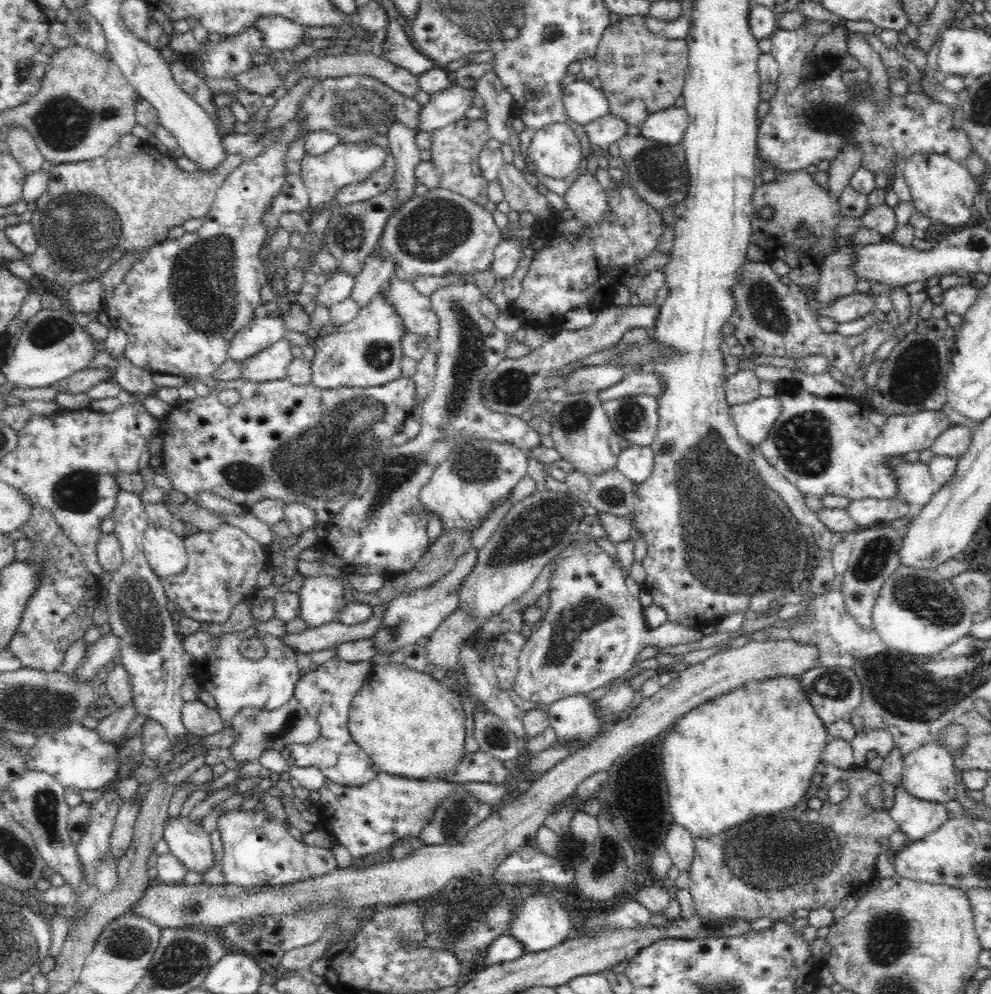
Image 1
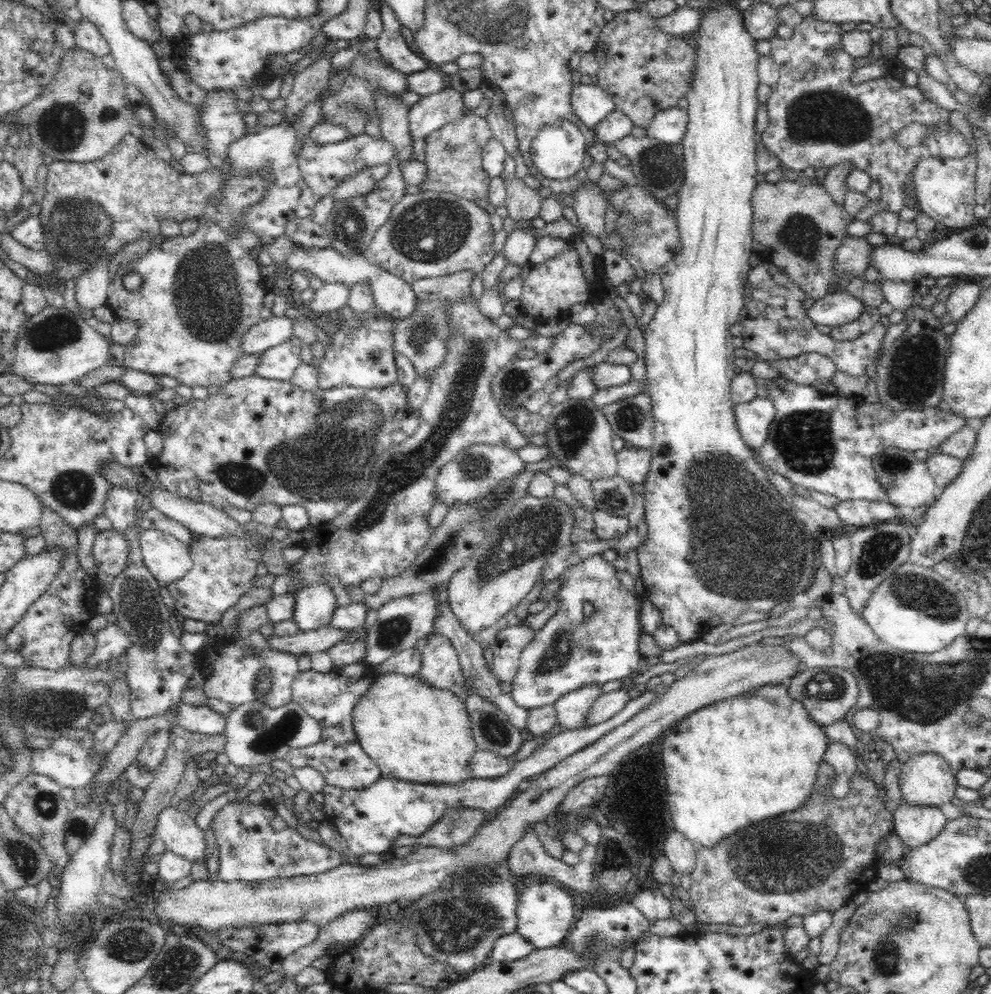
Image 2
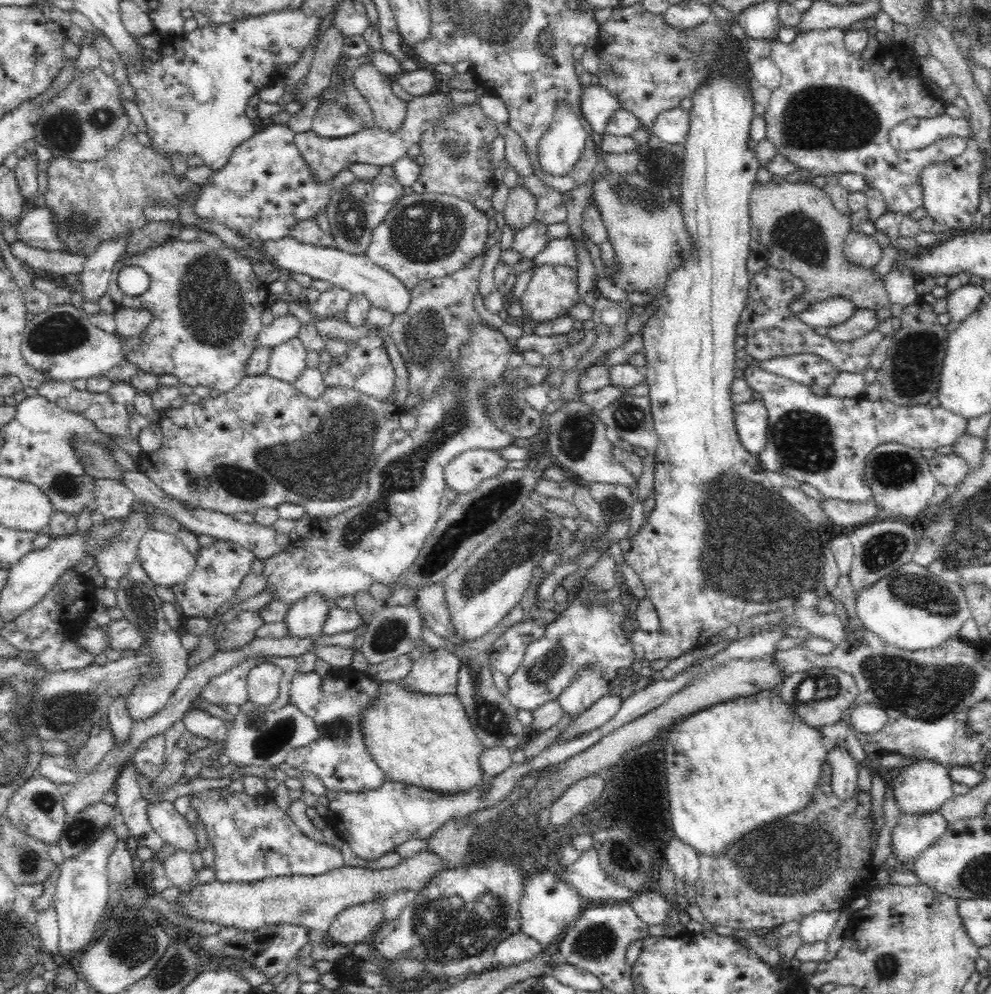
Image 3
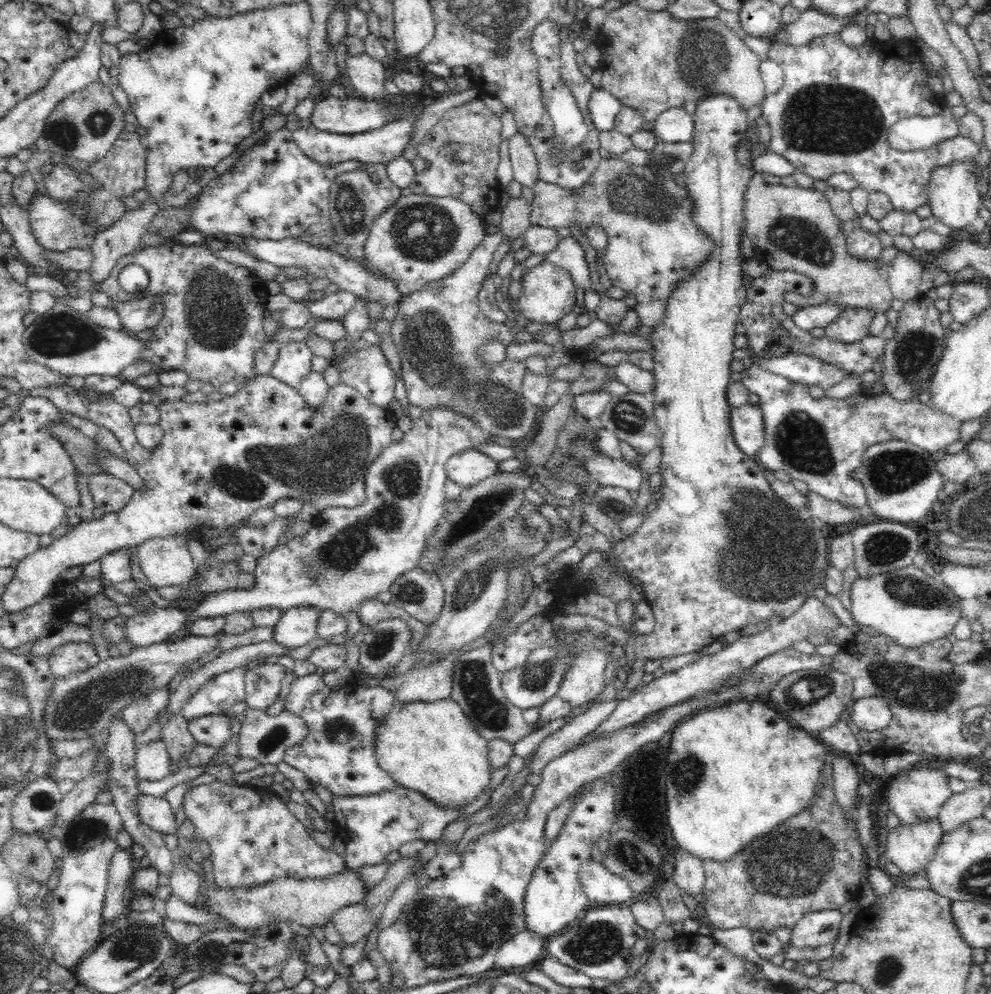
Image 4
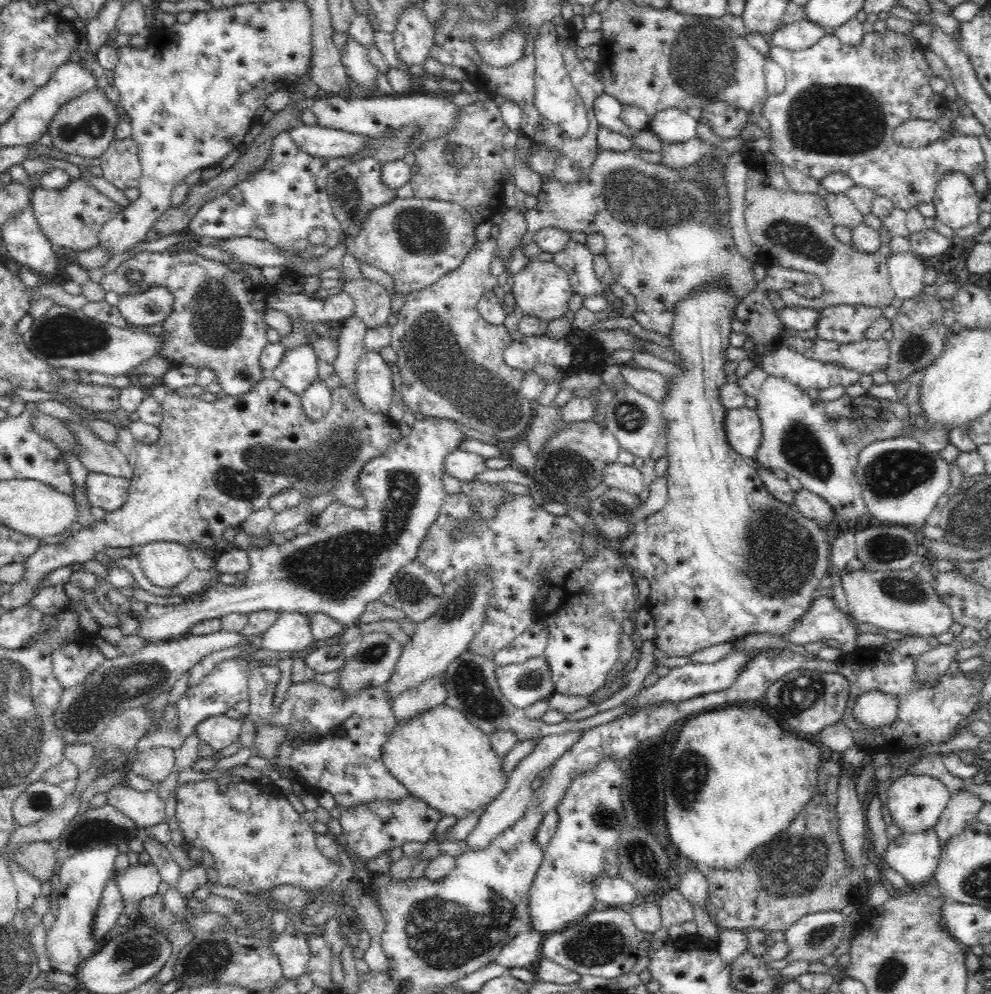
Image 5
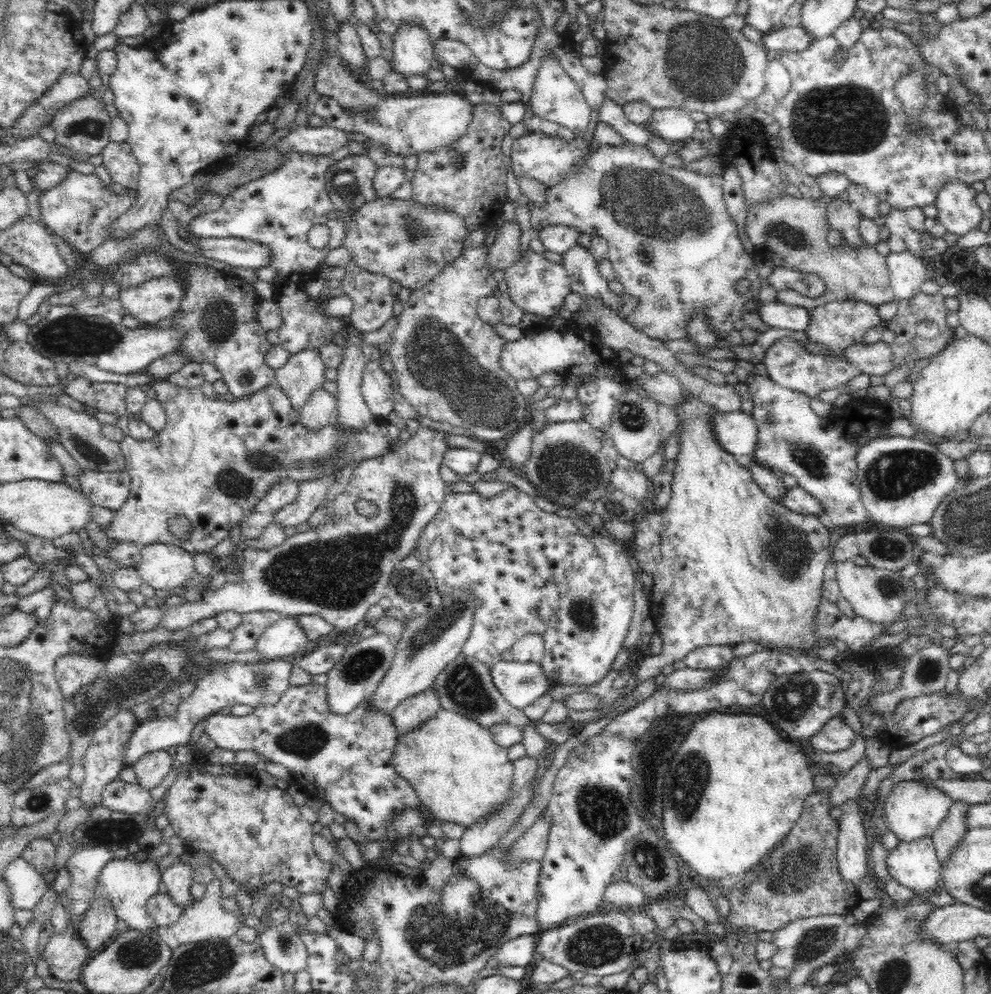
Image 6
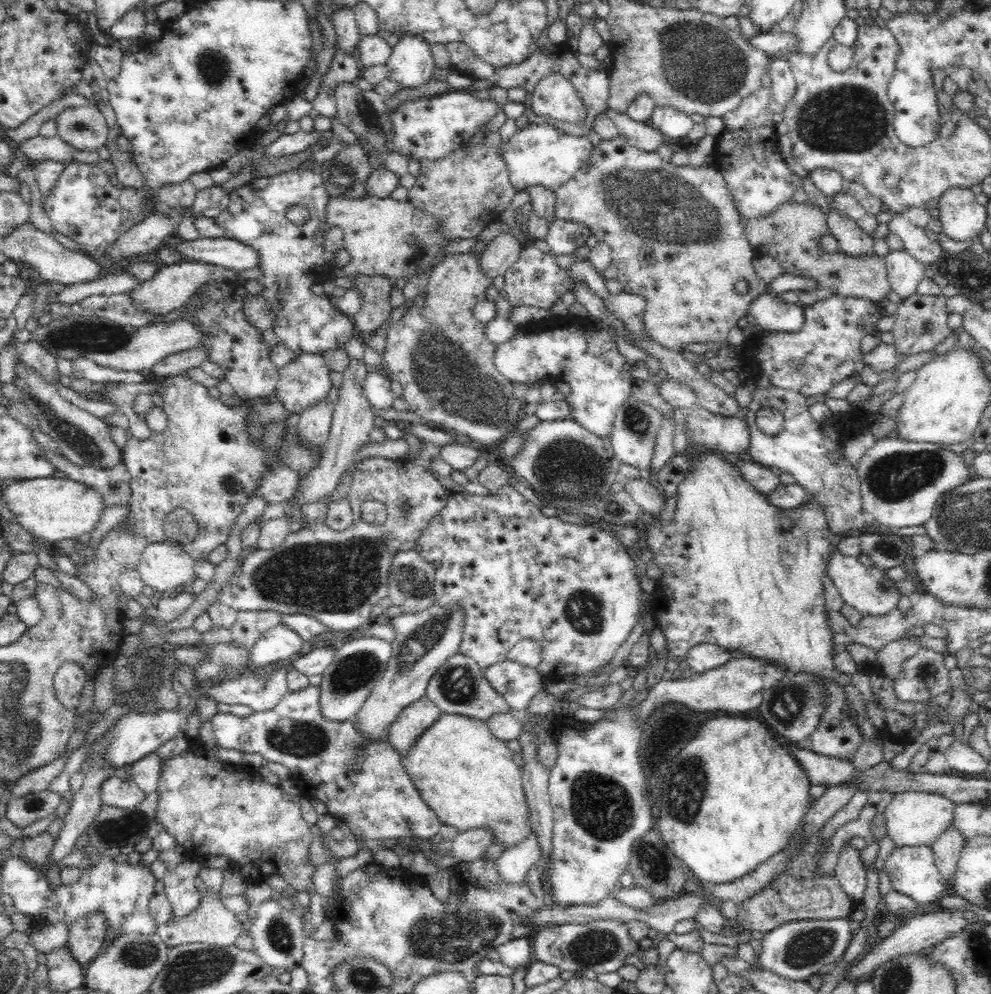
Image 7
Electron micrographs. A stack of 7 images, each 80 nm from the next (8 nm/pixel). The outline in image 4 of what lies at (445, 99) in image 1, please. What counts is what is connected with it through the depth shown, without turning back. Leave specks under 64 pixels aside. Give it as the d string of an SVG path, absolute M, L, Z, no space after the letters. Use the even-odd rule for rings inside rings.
M408 115L399 121L388 123L377 129L367 130L363 133L346 133L328 132L316 128L312 124L305 124L292 131L292 138L297 142L300 150L306 153L308 158L332 166L342 162L342 160L357 160L360 162L378 162L388 163L402 154L402 150L408 146L410 132L414 128L414 122L418 120L418 115Z

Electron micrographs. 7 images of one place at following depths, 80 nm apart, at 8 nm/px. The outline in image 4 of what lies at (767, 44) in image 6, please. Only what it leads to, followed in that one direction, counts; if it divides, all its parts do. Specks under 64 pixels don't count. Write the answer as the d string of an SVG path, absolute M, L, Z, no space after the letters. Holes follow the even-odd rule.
M804 10L799 20L780 28L779 32L772 38L776 43L794 46L806 46L814 38L820 38L828 34L840 33L855 16L848 18L831 18L817 10Z

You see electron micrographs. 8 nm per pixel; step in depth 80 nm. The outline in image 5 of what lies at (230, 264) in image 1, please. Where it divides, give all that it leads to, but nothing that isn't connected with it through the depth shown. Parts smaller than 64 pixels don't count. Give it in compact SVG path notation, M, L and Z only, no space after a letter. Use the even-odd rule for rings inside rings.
M183 248L176 252L140 252L136 256L121 264L114 272L101 278L99 282L107 293L112 290L118 296L144 292L152 284L165 286L173 294L174 304L171 313L164 321L164 330L161 332L163 347L159 355L171 360L173 364L195 366L199 371L203 368L212 368L216 373L216 381L220 382L221 390L235 398L251 390L268 374L260 364L260 355L268 341L266 339L267 325L262 319L266 310L267 298L264 286L254 284L244 272L229 270L220 261L210 260L196 255L194 252ZM130 269L140 271L142 278L138 282L131 282L127 274Z

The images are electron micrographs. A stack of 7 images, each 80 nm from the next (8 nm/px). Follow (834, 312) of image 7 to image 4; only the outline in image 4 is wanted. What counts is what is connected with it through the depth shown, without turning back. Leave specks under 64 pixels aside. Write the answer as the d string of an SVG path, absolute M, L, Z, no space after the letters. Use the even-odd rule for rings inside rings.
M843 307L838 318L824 327L824 337L853 343L868 336L868 327L877 312L868 308ZM784 352L782 356L762 358L760 366L774 374L784 376L792 382L819 386L824 391L834 383L842 382L848 377L858 377L858 374L846 372L834 366L817 363L816 358L800 353Z

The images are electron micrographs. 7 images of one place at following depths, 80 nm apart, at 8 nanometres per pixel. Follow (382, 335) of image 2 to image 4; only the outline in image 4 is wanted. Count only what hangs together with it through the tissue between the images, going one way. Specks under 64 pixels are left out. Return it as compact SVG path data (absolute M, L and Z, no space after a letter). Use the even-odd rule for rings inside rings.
M367 344L346 357L337 368L341 382L356 389L375 407L386 409L394 396L396 379L380 345Z

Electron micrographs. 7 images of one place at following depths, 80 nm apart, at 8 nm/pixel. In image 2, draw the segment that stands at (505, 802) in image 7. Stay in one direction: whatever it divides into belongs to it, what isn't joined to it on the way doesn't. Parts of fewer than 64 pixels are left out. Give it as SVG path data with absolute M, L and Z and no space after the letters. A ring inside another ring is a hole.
M416 675L375 676L370 690L355 704L353 725L364 752L380 767L382 778L430 785L474 779L469 764L479 748L464 701L448 690L428 687Z

